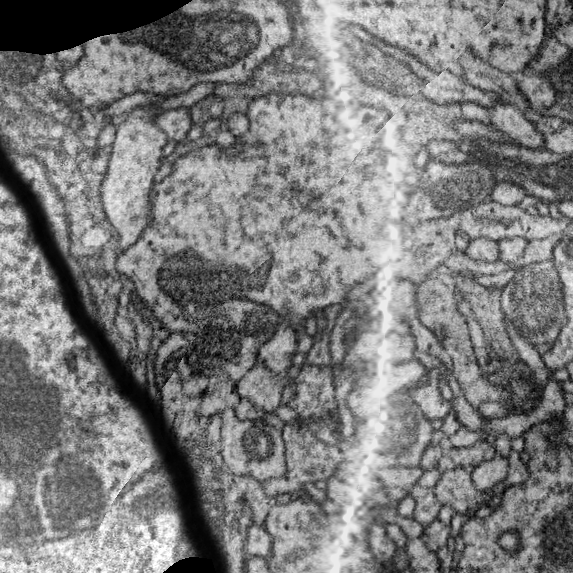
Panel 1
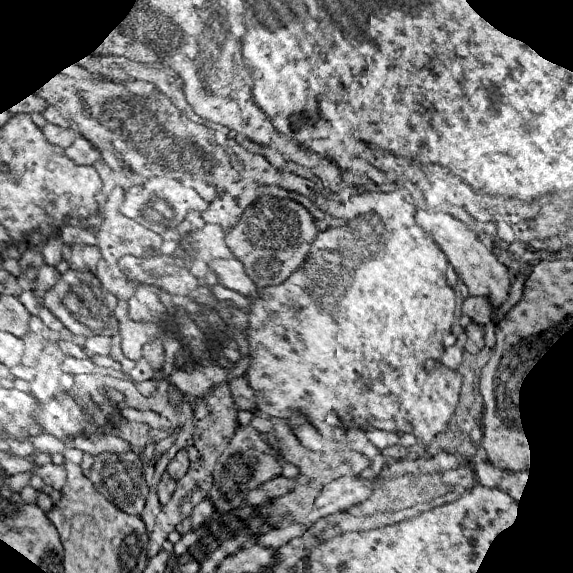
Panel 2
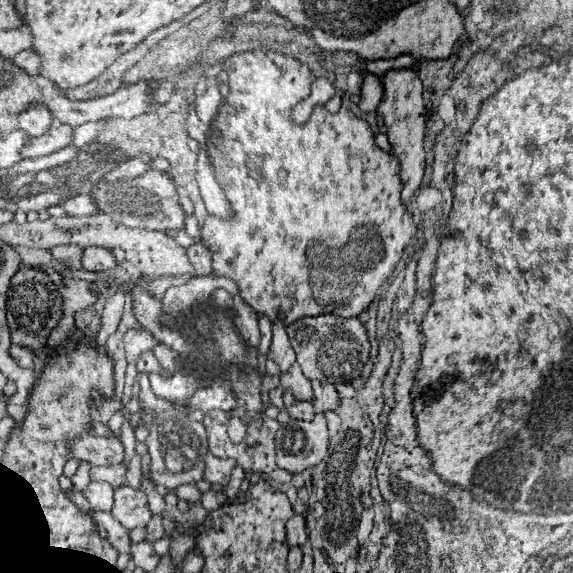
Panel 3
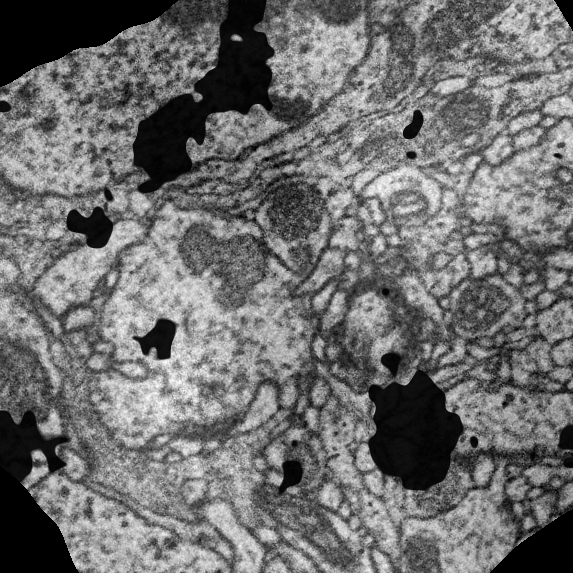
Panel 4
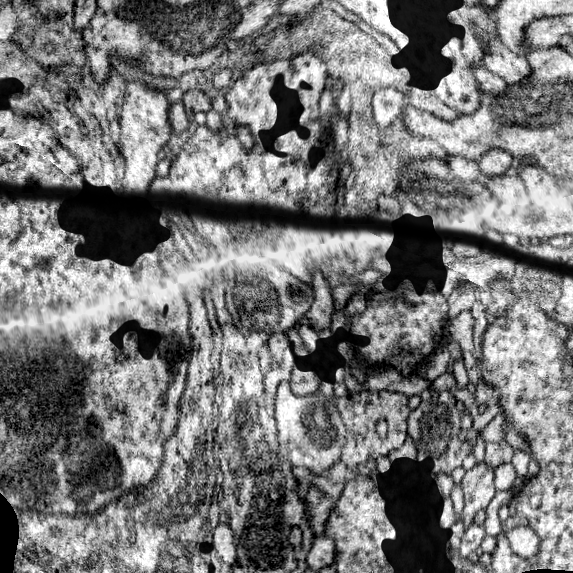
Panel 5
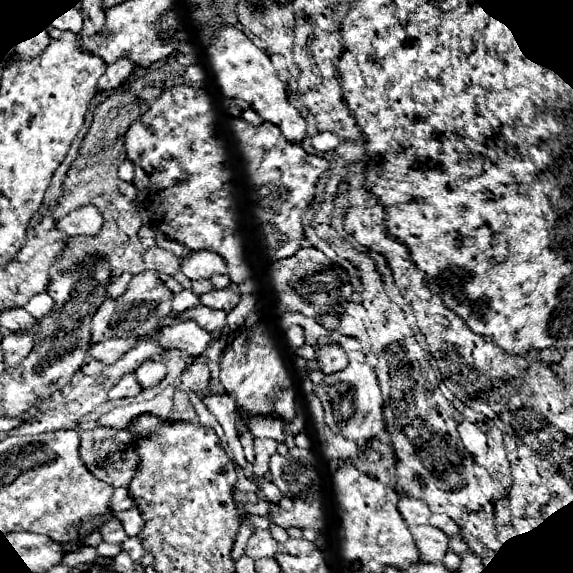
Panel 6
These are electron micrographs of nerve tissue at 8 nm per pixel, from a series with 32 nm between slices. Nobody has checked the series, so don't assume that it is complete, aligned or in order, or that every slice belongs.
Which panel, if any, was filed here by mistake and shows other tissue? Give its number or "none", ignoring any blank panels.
none

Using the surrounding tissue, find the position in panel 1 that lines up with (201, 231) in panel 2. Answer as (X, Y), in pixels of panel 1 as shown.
(252, 395)

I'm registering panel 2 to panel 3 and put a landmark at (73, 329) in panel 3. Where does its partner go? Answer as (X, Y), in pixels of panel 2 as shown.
(128, 438)

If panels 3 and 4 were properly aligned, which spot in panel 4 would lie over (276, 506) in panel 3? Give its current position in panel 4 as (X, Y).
(483, 185)

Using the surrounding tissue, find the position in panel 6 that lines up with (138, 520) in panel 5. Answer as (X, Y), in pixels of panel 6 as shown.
(546, 379)

